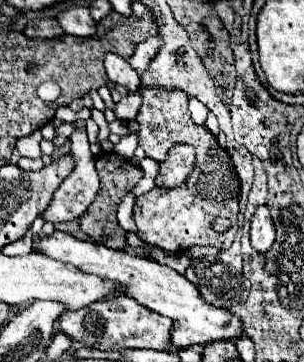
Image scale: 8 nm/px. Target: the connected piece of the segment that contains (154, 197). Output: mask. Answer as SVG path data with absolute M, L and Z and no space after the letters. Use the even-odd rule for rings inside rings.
M141 89L141 107L137 113L137 133L139 145L145 149L145 155L163 161L169 147L175 143L187 143L195 147L195 173L187 179L187 185L179 189L151 189L149 193L137 197L135 201L135 223L137 235L143 241L149 241L165 251L177 253L185 251L191 245L215 245L227 249L237 233L237 213L239 213L239 177L233 165L231 155L217 143L217 137L203 125L195 125L189 109L187 95L181 89ZM217 217L231 219L231 229L217 233L213 221Z

